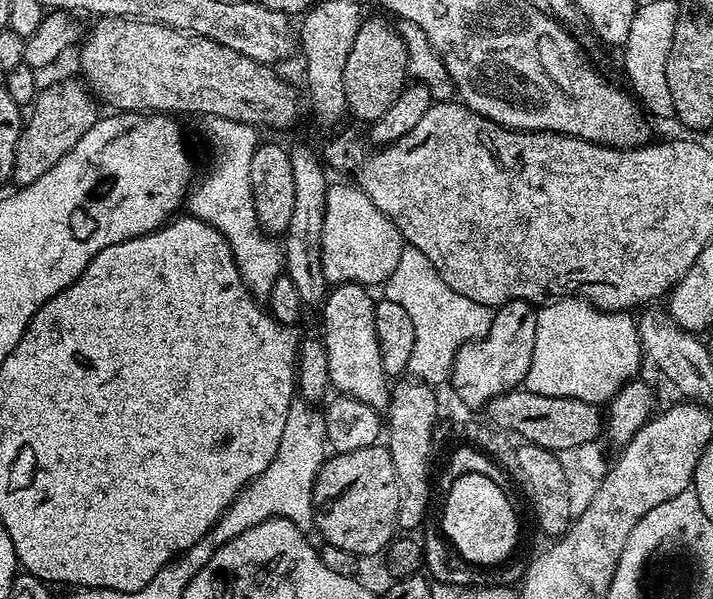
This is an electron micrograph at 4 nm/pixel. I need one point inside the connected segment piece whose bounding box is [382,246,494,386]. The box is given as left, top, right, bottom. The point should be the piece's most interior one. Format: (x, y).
(444, 321)

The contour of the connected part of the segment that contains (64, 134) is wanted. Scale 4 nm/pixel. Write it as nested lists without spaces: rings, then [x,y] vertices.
[[[73,78],[70,80],[52,80],[48,85],[41,87],[37,91],[34,103],[23,121],[20,137],[16,143],[16,153],[14,154],[14,166],[12,167],[11,183],[16,186],[33,184],[50,170],[58,161],[70,151],[94,126],[94,122],[99,120],[102,112],[98,107],[98,101],[88,90],[88,85],[83,79]]]

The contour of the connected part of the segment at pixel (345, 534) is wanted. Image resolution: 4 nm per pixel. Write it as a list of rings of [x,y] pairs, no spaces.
[[[377,443],[362,450],[329,455],[316,475],[316,483],[312,485],[312,507],[314,528],[320,531],[324,544],[338,546],[338,550],[346,550],[358,558],[376,556],[379,552],[381,555],[397,535],[396,519],[400,509],[400,483],[394,474],[394,462],[387,447]]]

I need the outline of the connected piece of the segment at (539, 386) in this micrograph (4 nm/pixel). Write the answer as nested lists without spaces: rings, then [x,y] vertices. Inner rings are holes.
[[[554,300],[536,313],[538,335],[534,337],[534,358],[523,387],[543,396],[578,398],[597,406],[612,397],[640,373],[640,344],[637,321],[628,312],[604,312],[587,300]]]

